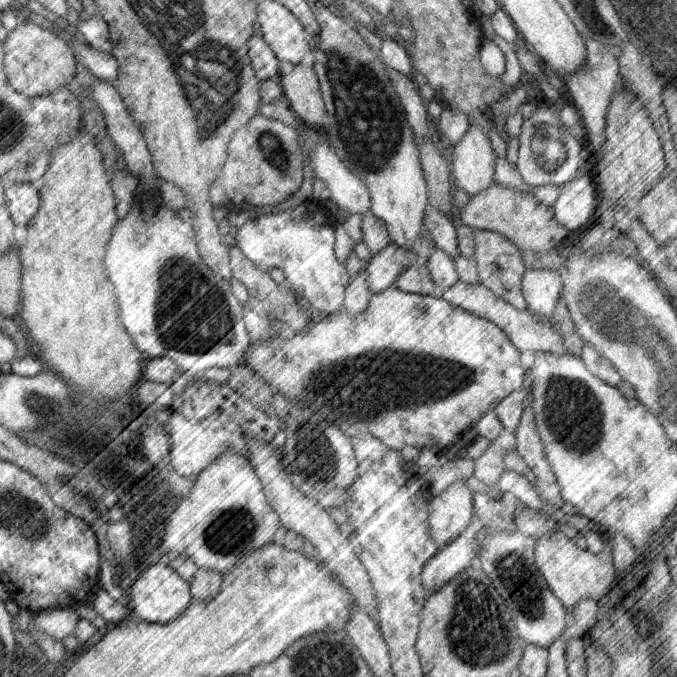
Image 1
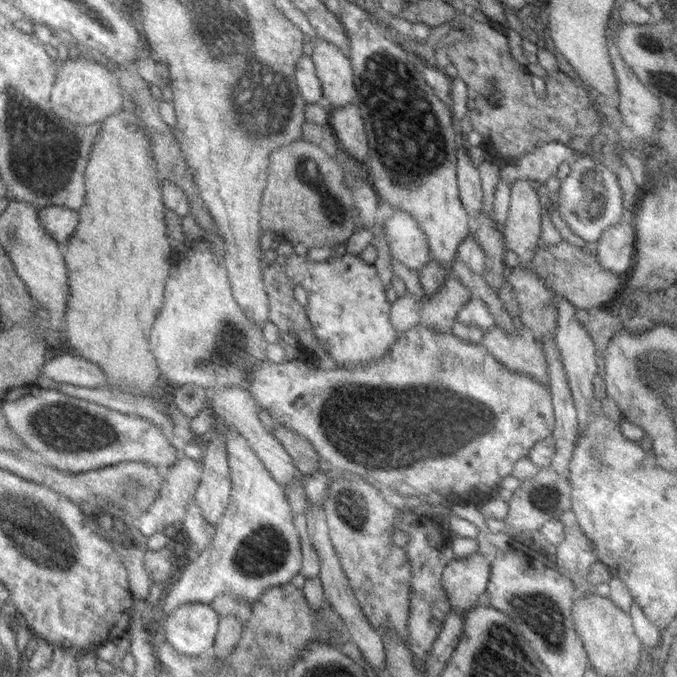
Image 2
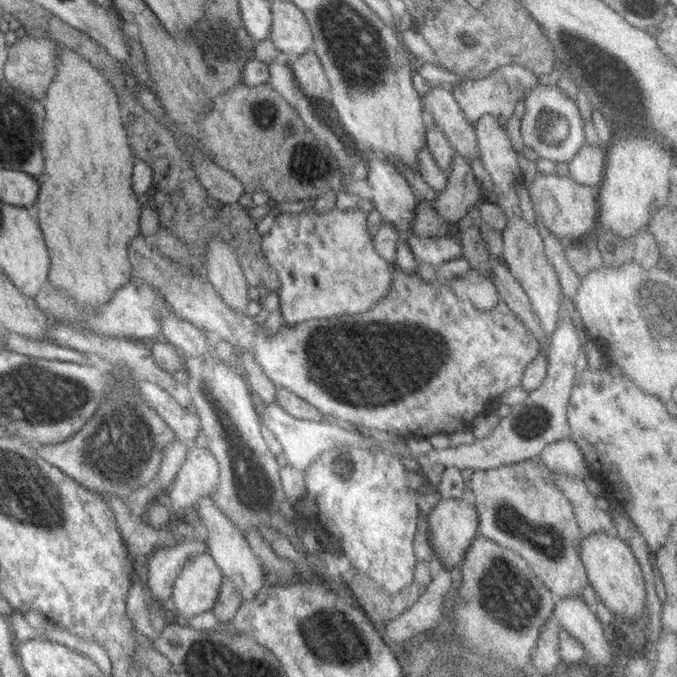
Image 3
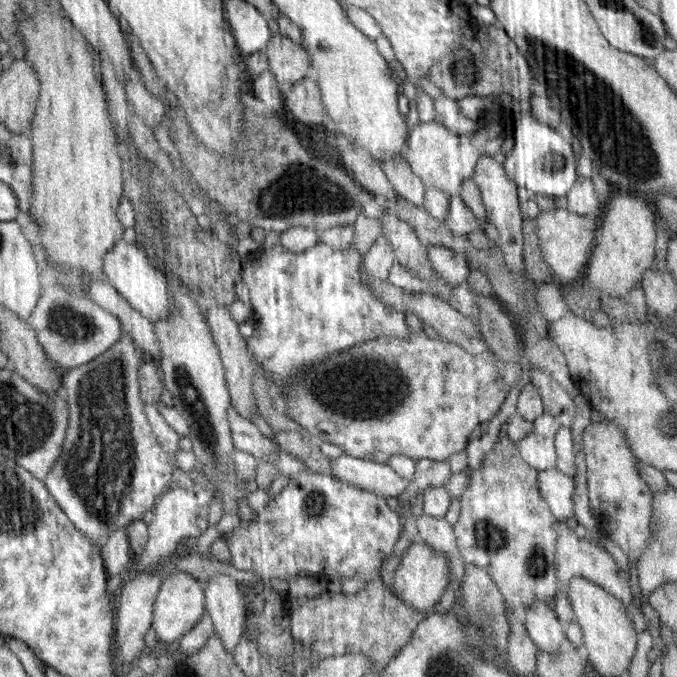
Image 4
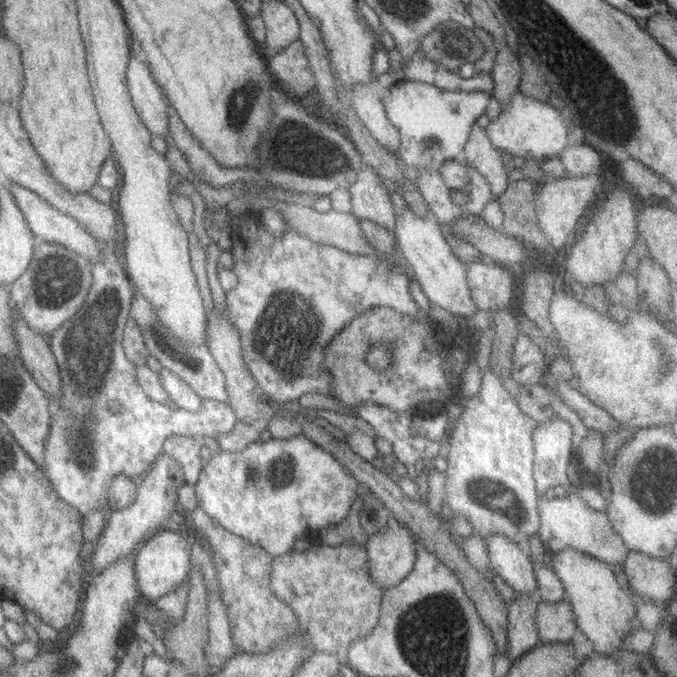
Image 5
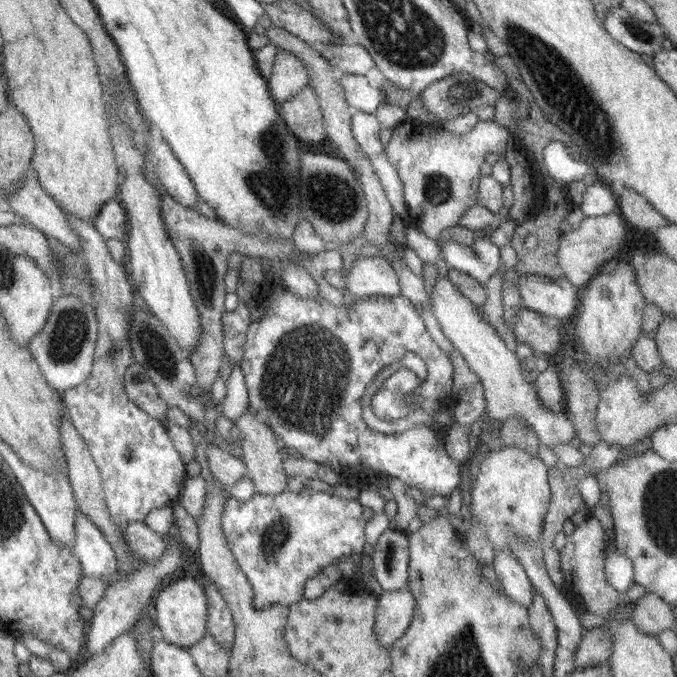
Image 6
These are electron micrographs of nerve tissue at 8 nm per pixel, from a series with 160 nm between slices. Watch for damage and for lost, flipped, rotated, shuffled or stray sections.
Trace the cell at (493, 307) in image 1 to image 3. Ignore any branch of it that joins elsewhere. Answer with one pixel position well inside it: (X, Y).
(480, 292)

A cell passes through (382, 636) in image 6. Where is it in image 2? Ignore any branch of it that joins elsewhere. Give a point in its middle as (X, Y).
(464, 579)

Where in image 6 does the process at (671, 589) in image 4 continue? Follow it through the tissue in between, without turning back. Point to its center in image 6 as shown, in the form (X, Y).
(651, 615)

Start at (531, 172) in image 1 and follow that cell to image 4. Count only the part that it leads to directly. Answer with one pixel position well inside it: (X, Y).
(543, 161)

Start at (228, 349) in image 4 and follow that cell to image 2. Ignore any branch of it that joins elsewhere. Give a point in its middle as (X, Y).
(208, 32)

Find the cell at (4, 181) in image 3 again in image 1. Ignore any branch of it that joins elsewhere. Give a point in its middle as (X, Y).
(24, 202)

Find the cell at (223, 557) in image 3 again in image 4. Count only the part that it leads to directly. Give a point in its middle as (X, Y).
(225, 603)

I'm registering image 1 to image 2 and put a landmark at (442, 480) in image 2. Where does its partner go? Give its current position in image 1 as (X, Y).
(412, 440)

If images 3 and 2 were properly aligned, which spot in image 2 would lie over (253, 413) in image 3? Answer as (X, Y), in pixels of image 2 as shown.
(267, 466)

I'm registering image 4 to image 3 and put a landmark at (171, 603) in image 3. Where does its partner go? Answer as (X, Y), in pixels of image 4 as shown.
(149, 621)

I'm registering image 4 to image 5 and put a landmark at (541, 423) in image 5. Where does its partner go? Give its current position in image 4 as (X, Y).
(556, 462)

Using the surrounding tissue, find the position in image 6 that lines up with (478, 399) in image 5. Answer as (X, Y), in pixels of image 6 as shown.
(493, 439)

